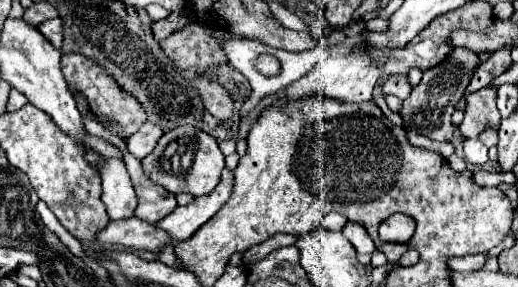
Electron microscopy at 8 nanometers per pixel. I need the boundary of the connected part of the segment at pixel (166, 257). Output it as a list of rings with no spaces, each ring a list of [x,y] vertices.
[[[167,245],[158,253],[159,260],[171,267],[181,268],[181,263],[175,255],[174,248],[171,245]]]

